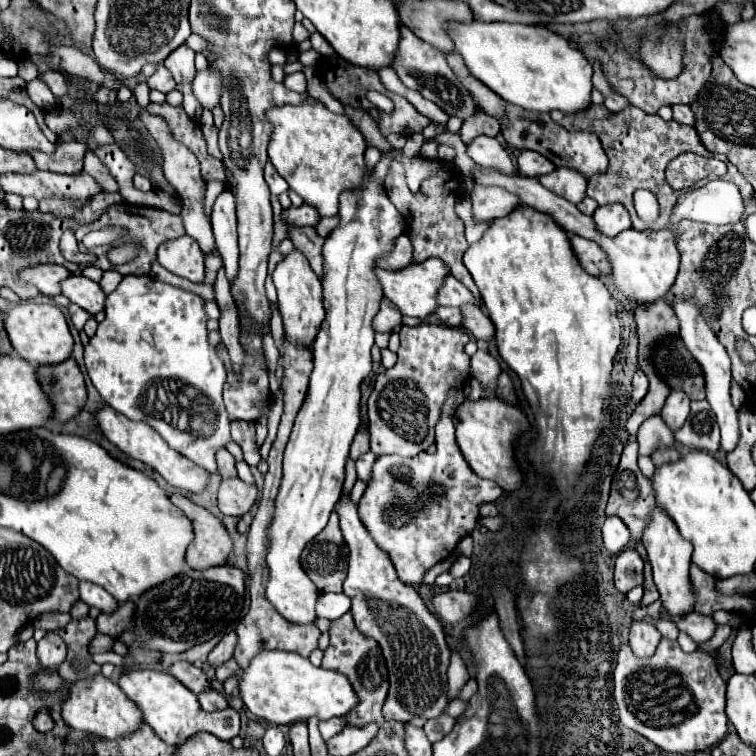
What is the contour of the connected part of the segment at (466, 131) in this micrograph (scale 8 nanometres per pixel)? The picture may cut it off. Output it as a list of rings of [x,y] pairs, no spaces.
[[[484,112],[472,114],[468,120],[464,120],[464,124],[462,124],[462,128],[460,128],[460,134],[462,134],[464,144],[472,142],[474,136],[478,136],[478,134],[496,136],[498,132],[500,132],[500,122],[496,122],[496,118],[490,118],[490,116],[484,114]]]

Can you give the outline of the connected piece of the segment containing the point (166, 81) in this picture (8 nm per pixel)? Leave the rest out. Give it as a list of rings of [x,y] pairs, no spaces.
[[[160,66],[160,68],[156,70],[156,74],[148,78],[148,86],[166,94],[166,92],[170,92],[170,90],[174,90],[174,88],[176,88],[176,82],[174,82],[172,74],[168,72],[168,68]]]

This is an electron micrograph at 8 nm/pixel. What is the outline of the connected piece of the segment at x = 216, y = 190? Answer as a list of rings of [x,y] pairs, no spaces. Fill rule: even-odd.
[[[210,181],[206,185],[206,198],[204,204],[204,213],[210,217],[212,206],[220,192],[224,190],[224,184],[219,181]]]

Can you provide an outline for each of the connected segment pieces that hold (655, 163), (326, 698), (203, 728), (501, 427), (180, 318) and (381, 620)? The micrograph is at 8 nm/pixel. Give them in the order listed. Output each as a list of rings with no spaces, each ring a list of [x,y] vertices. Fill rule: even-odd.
[[[592,104],[584,114],[570,116],[570,114],[560,114],[560,112],[550,112],[550,116],[556,124],[560,124],[566,130],[588,130],[598,136],[602,148],[606,150],[606,154],[610,158],[610,168],[602,176],[590,178],[588,196],[592,200],[596,200],[600,206],[614,204],[614,202],[622,204],[630,212],[634,230],[646,230],[647,228],[660,230],[670,224],[668,218],[670,218],[670,212],[672,212],[678,196],[688,191],[688,189],[674,190],[664,180],[664,170],[676,156],[680,156],[682,152],[691,152],[706,157],[713,156],[702,145],[694,126],[684,126],[674,120],[664,122],[658,114],[644,114],[640,108],[634,108],[634,106],[630,106],[628,110],[624,110],[620,114],[612,114],[606,106]],[[640,188],[650,190],[658,198],[660,216],[654,222],[641,223],[641,219],[634,210],[632,196]]]
[[[264,650],[250,662],[248,670],[240,674],[240,694],[254,716],[272,724],[306,722],[312,716],[318,720],[346,716],[358,704],[358,696],[342,672],[316,668],[308,658],[280,650]]]
[[[130,670],[120,676],[118,684],[128,694],[128,698],[140,704],[144,720],[152,730],[168,744],[184,744],[198,732],[210,732],[220,740],[232,740],[240,734],[240,714],[234,708],[226,708],[220,712],[204,712],[200,708],[198,698],[172,674],[160,670]]]
[[[500,398],[476,400],[476,402],[466,400],[456,408],[454,426],[456,426],[458,446],[460,446],[466,462],[470,462],[470,468],[480,478],[494,480],[496,484],[500,484],[508,492],[514,492],[522,486],[524,474],[516,466],[514,444],[520,434],[530,430],[530,424],[520,408],[510,406]]]
[[[124,276],[124,280],[118,284],[118,288],[112,294],[108,294],[108,298],[106,298],[106,318],[98,324],[96,334],[86,344],[86,348],[84,348],[84,360],[86,360],[88,376],[90,376],[94,388],[98,390],[98,394],[102,396],[102,400],[106,404],[110,404],[116,412],[124,414],[130,420],[142,420],[142,422],[146,422],[152,430],[156,430],[182,456],[186,456],[188,460],[192,460],[194,464],[202,466],[208,472],[216,472],[216,452],[230,442],[230,418],[228,418],[226,408],[224,408],[224,402],[222,402],[222,386],[226,382],[226,366],[220,360],[216,346],[212,346],[208,342],[206,322],[208,322],[208,316],[204,312],[204,300],[200,296],[196,296],[196,294],[192,294],[188,290],[182,290],[178,286],[160,282],[160,280],[152,278],[152,276]]]
[[[348,494],[340,496],[334,510],[340,516],[340,530],[350,550],[344,594],[352,600],[350,612],[354,616],[354,624],[362,634],[376,638],[390,674],[390,692],[382,710],[384,720],[408,722],[414,716],[438,718],[448,704],[446,670],[450,666],[450,648],[444,640],[444,626],[426,608],[414,586],[396,578],[392,560],[374,542],[366,526],[362,526],[358,506]]]

